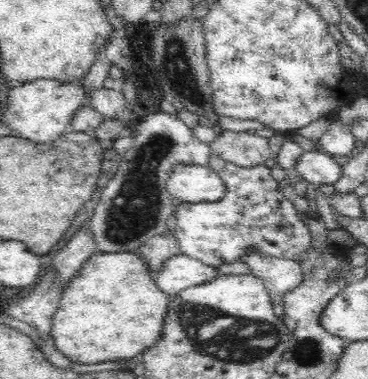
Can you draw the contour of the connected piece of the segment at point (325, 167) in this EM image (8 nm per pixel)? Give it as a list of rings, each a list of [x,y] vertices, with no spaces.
[[[317,150],[303,152],[297,164],[293,166],[293,171],[299,173],[305,182],[325,187],[327,190],[333,188],[343,175],[343,167],[330,154]]]

